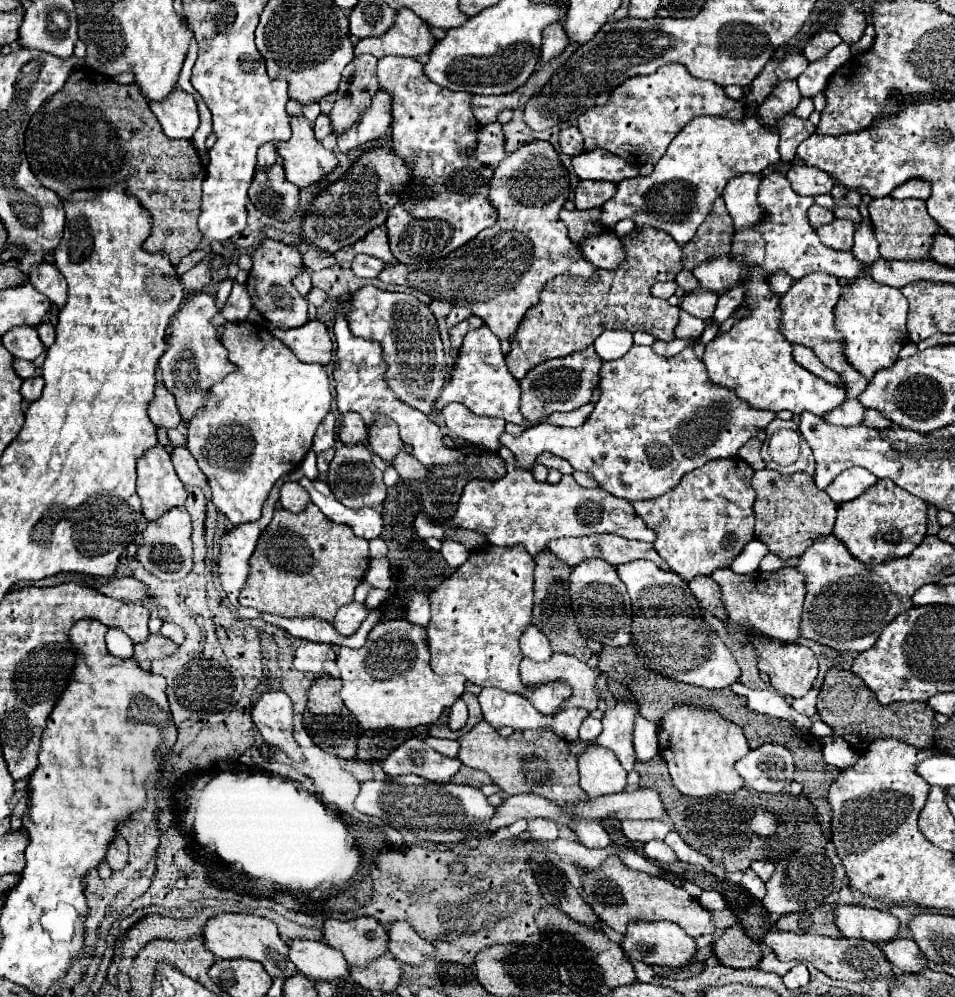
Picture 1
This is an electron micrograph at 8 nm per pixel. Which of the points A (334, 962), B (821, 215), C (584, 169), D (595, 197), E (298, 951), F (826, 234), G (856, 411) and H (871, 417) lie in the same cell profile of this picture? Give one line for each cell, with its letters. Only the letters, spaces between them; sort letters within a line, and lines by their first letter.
A E
B
C
D
F
G
H

